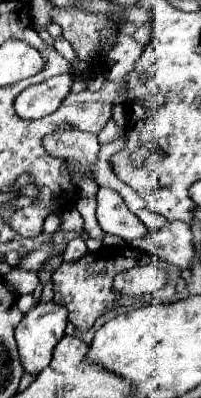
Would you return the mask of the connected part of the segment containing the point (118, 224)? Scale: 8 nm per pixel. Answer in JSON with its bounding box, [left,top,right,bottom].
[97,186,147,242]

